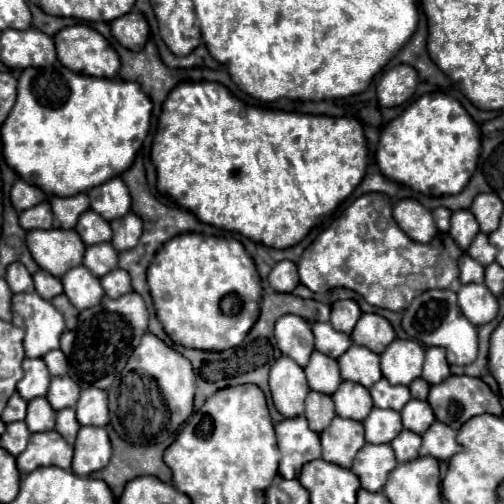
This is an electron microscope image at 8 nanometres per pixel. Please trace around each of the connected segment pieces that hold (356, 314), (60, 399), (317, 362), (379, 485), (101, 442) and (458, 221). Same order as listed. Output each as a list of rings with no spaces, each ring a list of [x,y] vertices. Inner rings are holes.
[[[336,300],[332,304],[330,324],[344,334],[352,334],[360,316],[362,316],[362,310],[354,300]]]
[[[60,376],[60,378],[52,378],[46,398],[54,410],[62,410],[62,408],[74,408],[78,394],[80,394],[80,386],[70,376]]]
[[[318,350],[312,352],[312,358],[304,370],[306,370],[308,386],[322,394],[334,394],[342,382],[338,362]]]
[[[366,444],[364,450],[356,454],[352,472],[360,478],[364,490],[380,492],[396,464],[398,462],[390,444]]]
[[[82,426],[74,442],[72,472],[78,476],[88,476],[108,466],[110,458],[112,458],[112,444],[106,430],[98,426]]]
[[[456,210],[452,212],[452,226],[450,226],[450,236],[456,238],[462,250],[466,250],[472,242],[472,238],[480,232],[480,226],[470,210]]]

